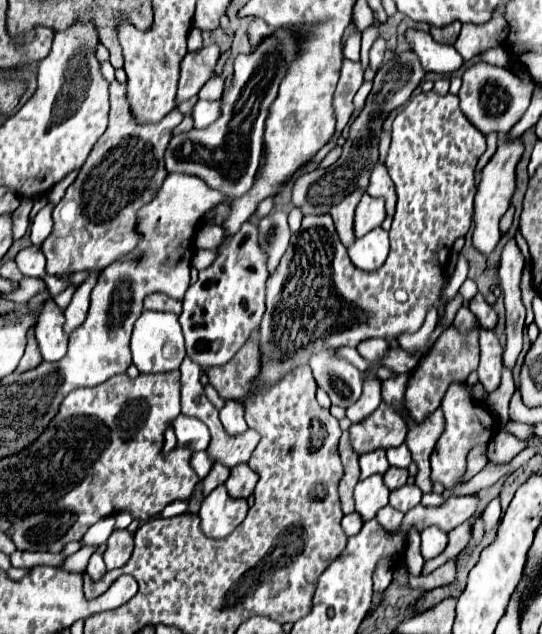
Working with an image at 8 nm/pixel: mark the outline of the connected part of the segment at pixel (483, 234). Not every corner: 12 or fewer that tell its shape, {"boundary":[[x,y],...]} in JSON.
{"boundary":[[521,140],[499,142],[481,172],[473,244],[495,250],[517,186]]}

